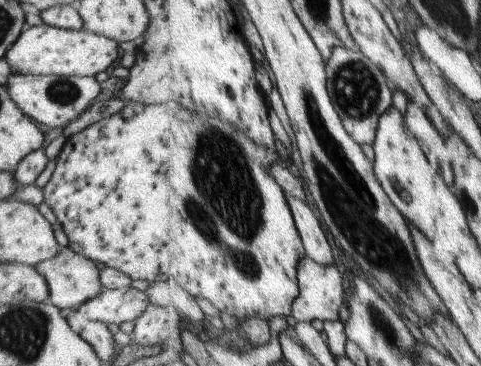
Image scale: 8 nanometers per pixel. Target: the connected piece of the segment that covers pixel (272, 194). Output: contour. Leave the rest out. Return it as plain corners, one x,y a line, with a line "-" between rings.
129,102
121,112
108,116
86,127
75,135
66,137
61,152
54,159
54,170
49,181
42,189
43,201
55,215
61,224
70,247
76,254
94,262
101,262
105,267
117,269
128,276
130,280
147,280
154,289
163,285
178,285
187,288
187,295
200,300
211,302
220,312
225,312
238,321
247,320
248,316
257,316
260,319
293,316
293,303
296,303
300,295
300,283
298,280
298,268
306,256
304,241
298,231
292,208
288,204
288,198
284,189
271,174
271,168
275,162
284,159
282,152
266,149
229,121
201,116
193,110
183,108
181,104
135,104

